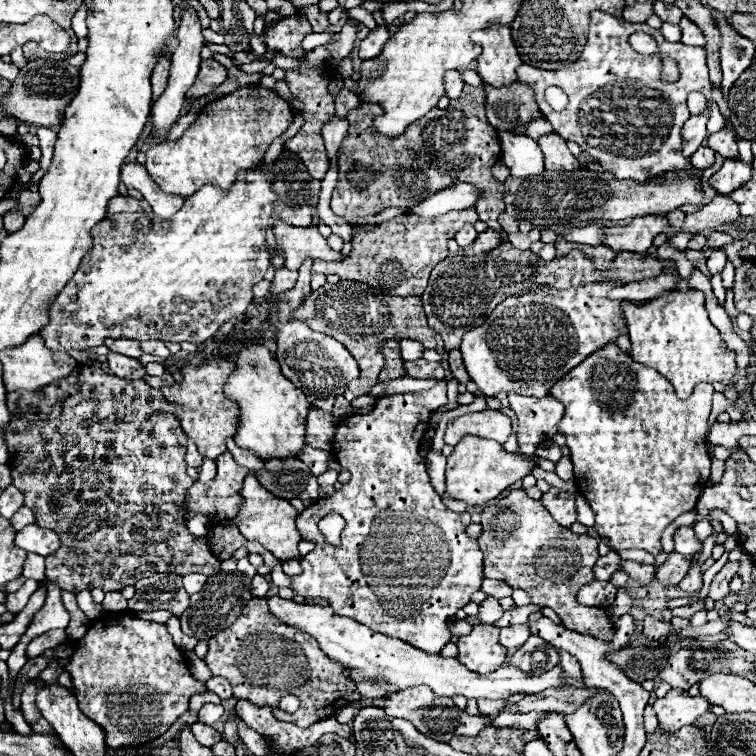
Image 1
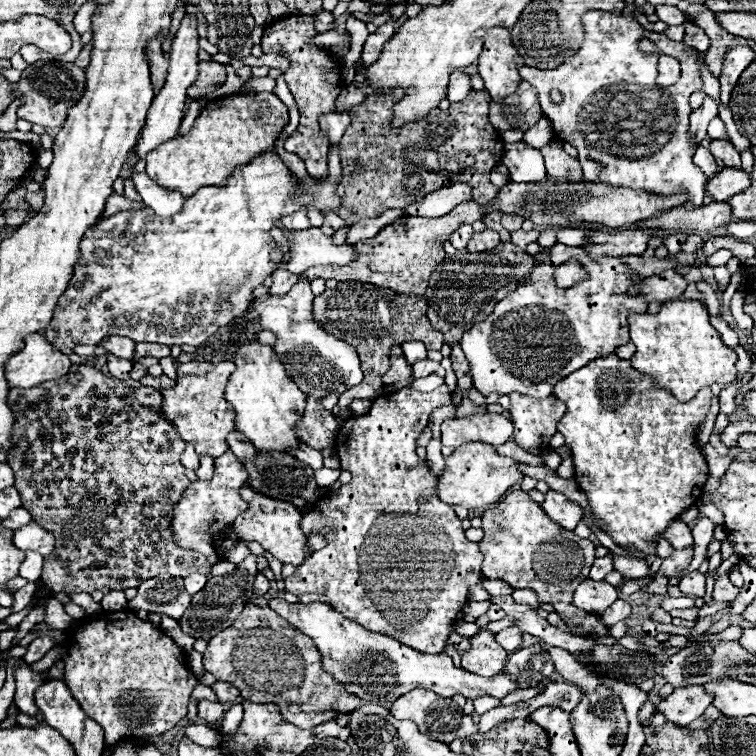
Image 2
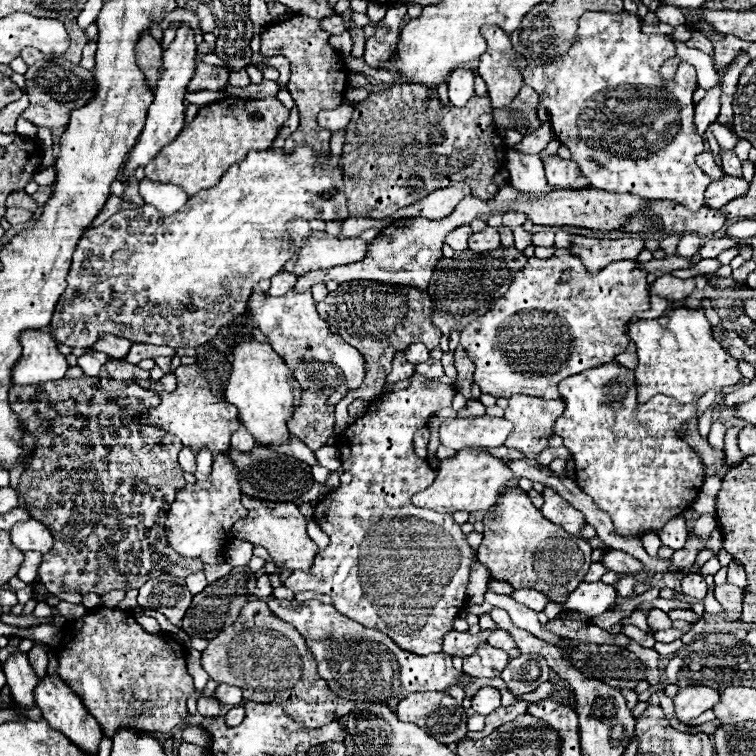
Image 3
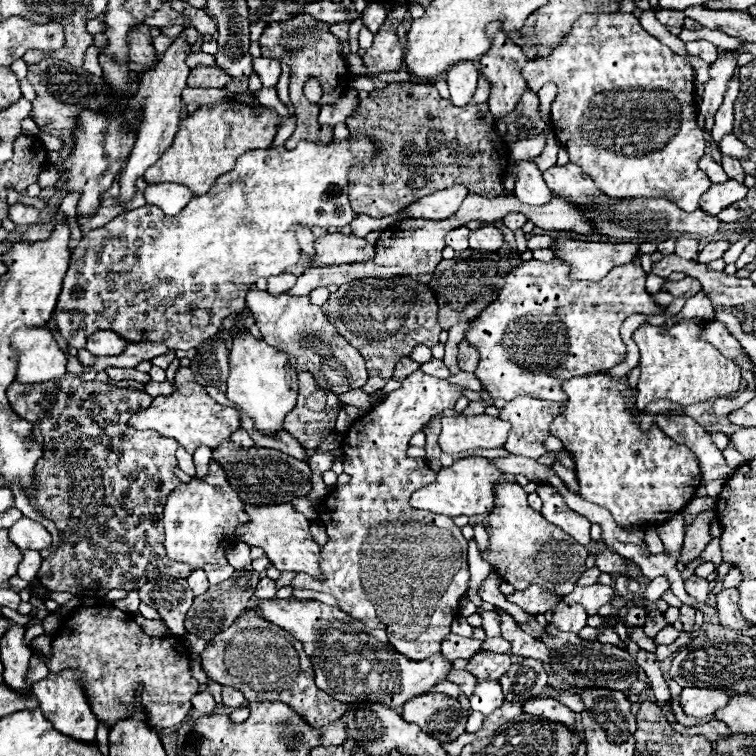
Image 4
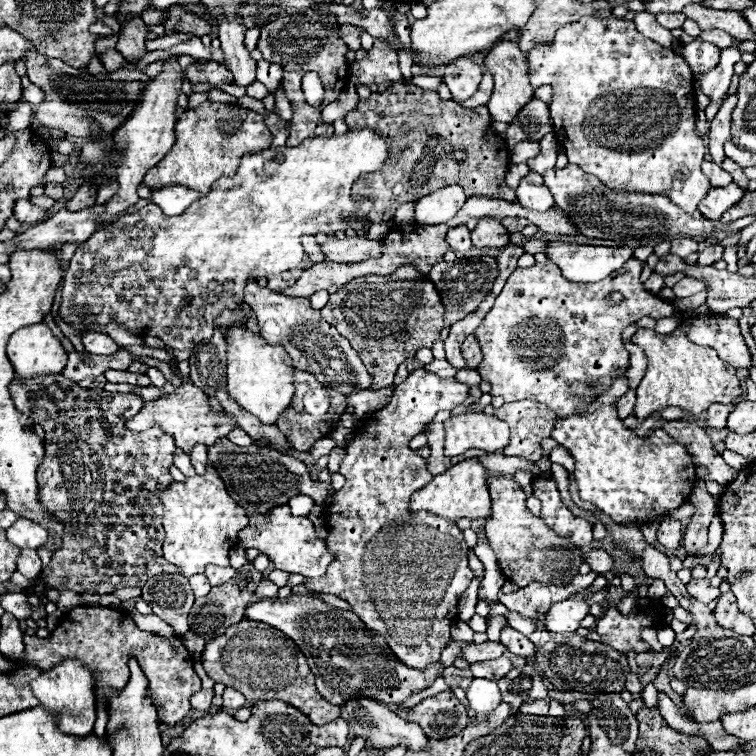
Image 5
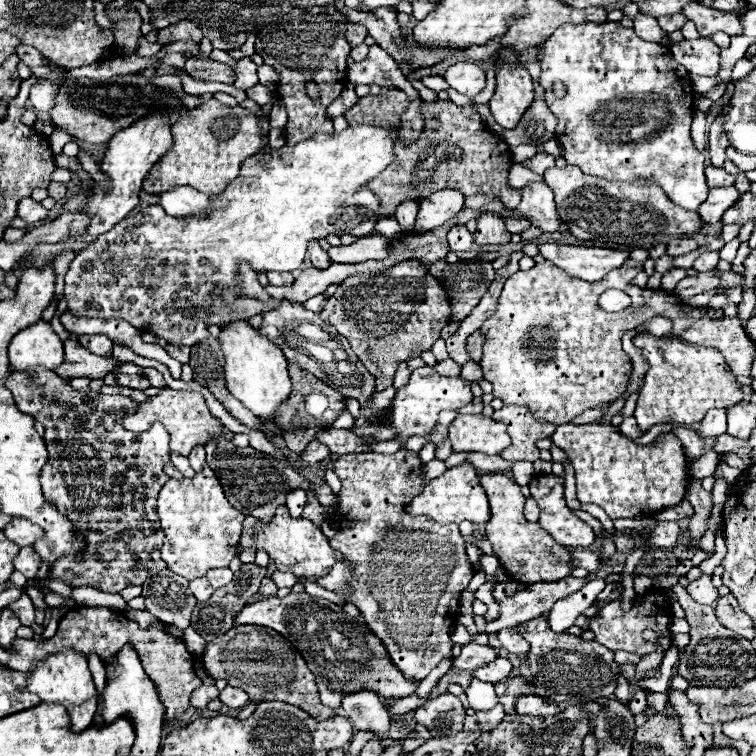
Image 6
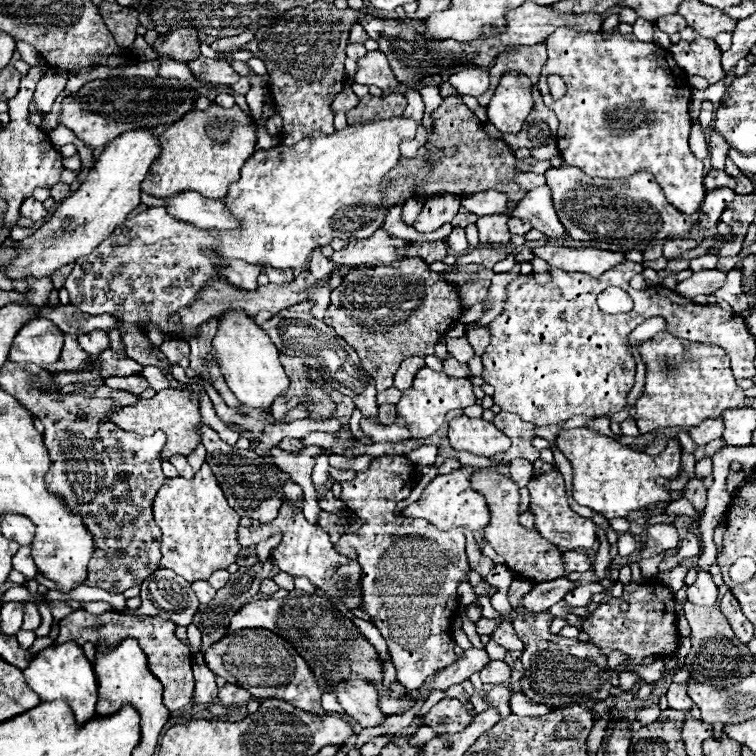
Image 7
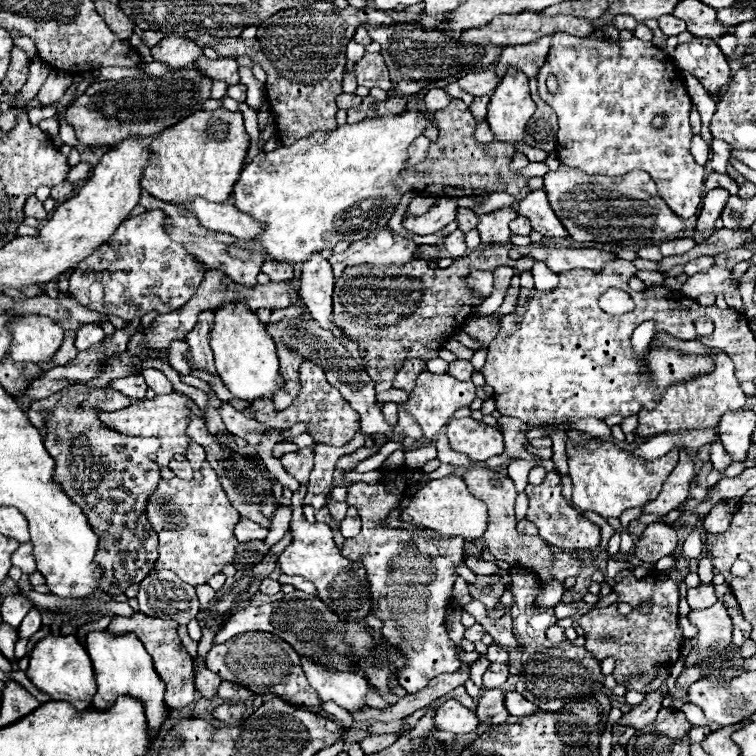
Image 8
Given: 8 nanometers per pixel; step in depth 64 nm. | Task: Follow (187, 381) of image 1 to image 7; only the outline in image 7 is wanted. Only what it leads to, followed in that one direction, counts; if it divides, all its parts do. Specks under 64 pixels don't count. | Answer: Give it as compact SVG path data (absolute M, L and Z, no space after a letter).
M162 390L158 392L154 398L148 400L138 400L132 406L120 408L110 412L108 416L118 428L126 430L126 432L134 432L134 434L142 434L142 436L150 436L156 430L162 430L166 434L166 444L162 450L162 460L170 460L170 456L174 454L182 454L188 456L198 444L198 434L194 430L196 424L200 424L200 406L198 406L198 398L194 392L186 392L186 390Z

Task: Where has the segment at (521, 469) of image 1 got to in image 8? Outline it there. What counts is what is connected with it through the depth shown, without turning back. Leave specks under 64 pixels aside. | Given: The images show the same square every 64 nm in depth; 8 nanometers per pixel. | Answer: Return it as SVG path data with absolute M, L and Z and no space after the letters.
M446 476L440 480L430 480L422 490L418 490L416 496L410 500L410 504L402 510L400 520L412 522L428 530L436 530L446 538L462 536L466 542L474 542L482 538L486 530L488 512L486 512L486 504L482 504L482 500L474 498L468 492L462 476Z

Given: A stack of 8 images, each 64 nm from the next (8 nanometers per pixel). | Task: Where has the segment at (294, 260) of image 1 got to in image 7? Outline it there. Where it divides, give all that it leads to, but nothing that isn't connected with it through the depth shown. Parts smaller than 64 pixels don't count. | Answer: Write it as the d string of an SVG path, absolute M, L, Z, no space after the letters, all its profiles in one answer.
M378 228L370 238L350 240L350 244L332 254L332 262L338 266L362 266L362 264L392 264L400 262L406 256L406 248L410 242L388 236L384 228Z

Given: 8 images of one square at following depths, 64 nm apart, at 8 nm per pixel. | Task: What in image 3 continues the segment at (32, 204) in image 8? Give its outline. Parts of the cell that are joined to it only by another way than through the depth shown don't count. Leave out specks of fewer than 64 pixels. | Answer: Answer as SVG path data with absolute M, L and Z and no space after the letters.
M8 208L6 210L6 220L14 226L14 224L26 224L32 220L32 212L24 210L24 208Z

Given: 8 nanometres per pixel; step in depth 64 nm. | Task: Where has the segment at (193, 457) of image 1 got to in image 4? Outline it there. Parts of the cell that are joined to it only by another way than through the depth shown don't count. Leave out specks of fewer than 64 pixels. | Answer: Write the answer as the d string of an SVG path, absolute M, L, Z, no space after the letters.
M182 446L176 450L176 460L178 460L178 468L182 472L186 472L188 476L196 476L196 470L194 470L194 462L192 462L192 454L188 454Z

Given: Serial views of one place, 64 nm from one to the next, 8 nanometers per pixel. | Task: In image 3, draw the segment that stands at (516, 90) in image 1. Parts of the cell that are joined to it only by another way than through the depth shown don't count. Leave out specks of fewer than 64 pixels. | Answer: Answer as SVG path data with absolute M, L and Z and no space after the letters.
M524 86L510 106L494 110L494 124L506 130L516 130L522 136L526 136L542 126L542 122L536 116L536 110L538 110L538 92L534 92L530 86Z

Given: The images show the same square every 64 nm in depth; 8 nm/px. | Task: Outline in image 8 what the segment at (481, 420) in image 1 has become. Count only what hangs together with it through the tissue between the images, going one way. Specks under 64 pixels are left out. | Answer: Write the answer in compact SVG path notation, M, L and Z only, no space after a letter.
M474 418L450 420L446 434L452 450L466 454L472 462L486 462L488 458L500 456L506 450L502 434Z

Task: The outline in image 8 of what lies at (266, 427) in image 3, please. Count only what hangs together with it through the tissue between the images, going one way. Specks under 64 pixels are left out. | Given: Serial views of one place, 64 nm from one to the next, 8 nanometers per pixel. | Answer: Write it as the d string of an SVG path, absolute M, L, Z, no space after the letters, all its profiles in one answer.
M242 302L222 304L214 310L214 326L210 330L210 346L216 358L216 370L224 386L240 400L252 402L256 398L272 398L278 390L278 356L266 324Z

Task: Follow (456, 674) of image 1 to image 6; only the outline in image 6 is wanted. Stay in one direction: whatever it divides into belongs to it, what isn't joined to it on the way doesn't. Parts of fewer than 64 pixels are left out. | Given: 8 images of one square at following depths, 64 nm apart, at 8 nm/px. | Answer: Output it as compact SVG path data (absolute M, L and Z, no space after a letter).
M290 592L286 598L272 596L248 604L234 620L234 626L244 624L268 626L290 640L308 662L314 676L318 676L316 684L320 688L320 700L328 708L340 708L342 696L360 688L370 688L384 700L414 694L418 688L418 684L406 680L398 668L394 668L390 658L384 658L384 646L366 626L354 622L344 610L324 606L322 598L312 598L306 592Z

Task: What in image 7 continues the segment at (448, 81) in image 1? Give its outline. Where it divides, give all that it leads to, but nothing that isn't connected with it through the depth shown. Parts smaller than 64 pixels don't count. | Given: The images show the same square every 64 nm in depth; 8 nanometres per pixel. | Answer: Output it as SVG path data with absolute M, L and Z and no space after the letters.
M460 68L460 72L450 76L452 86L456 86L456 90L460 94L470 94L470 96L480 96L488 90L490 80L488 80L488 72L480 70L480 68Z

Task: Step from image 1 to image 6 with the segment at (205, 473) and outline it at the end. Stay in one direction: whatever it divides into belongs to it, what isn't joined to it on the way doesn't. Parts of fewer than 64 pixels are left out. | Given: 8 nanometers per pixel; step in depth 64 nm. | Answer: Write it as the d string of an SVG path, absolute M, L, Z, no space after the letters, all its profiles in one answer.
M198 446L198 448L194 448L194 450L190 452L190 456L188 456L188 460L190 460L190 466L192 466L196 472L200 472L200 470L202 470L204 458L206 458L204 446Z

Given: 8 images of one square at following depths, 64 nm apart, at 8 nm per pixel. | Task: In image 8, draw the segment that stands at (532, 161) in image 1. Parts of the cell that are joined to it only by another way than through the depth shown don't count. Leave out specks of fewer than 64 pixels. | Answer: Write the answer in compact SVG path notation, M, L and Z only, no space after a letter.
M534 190L528 194L518 206L518 216L526 216L532 222L532 228L546 238L568 238L566 228L548 206L544 190Z

